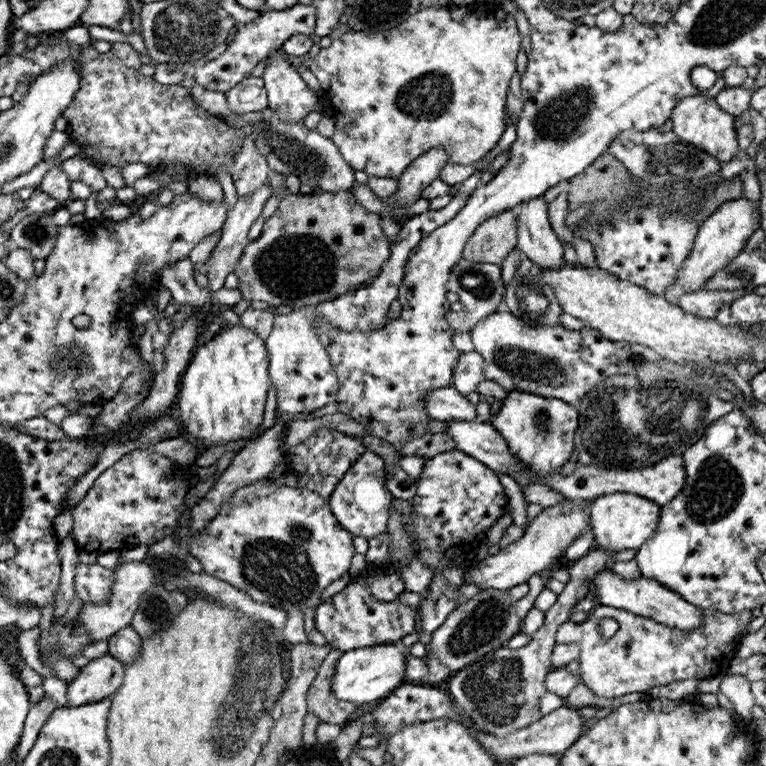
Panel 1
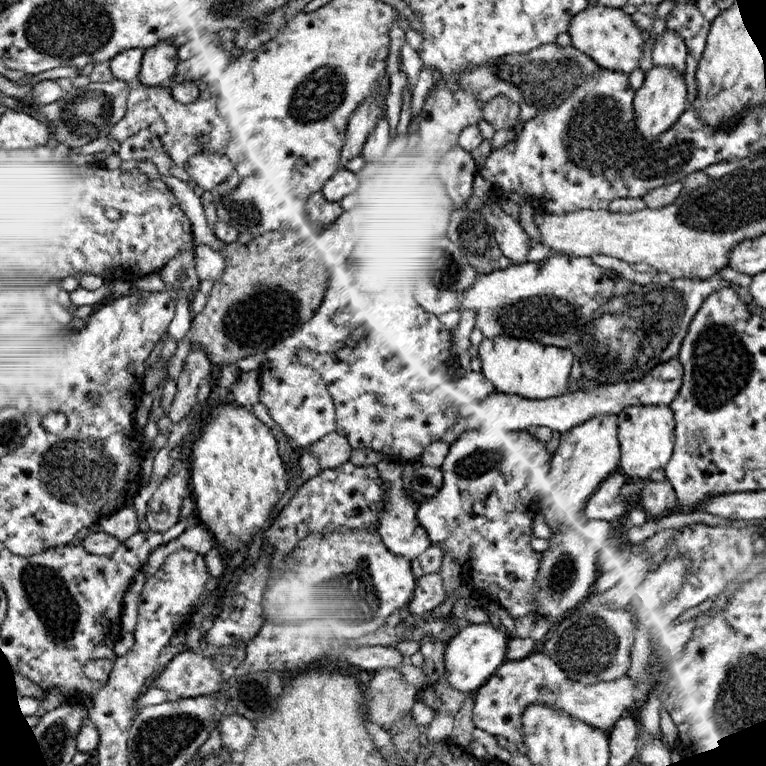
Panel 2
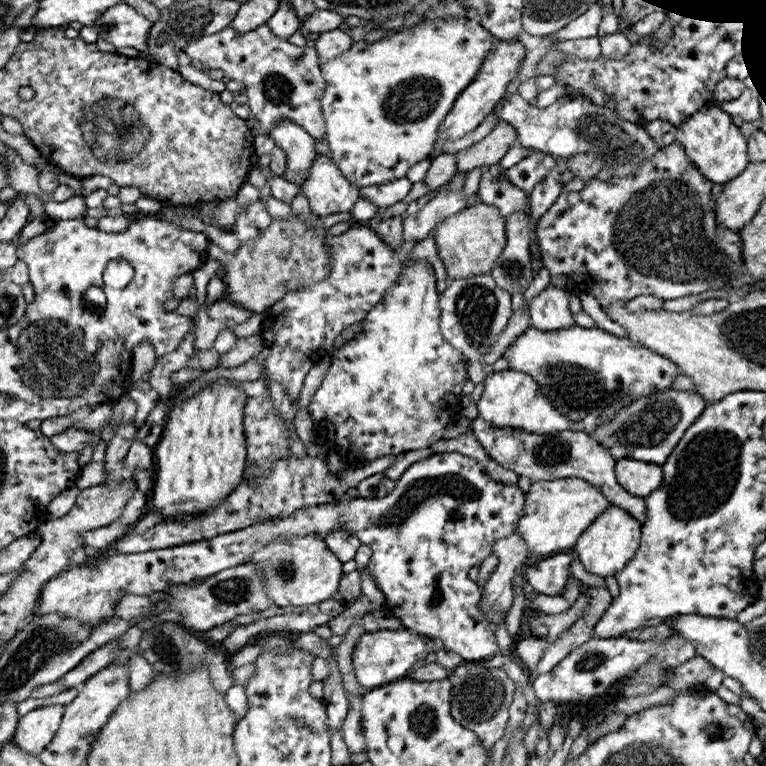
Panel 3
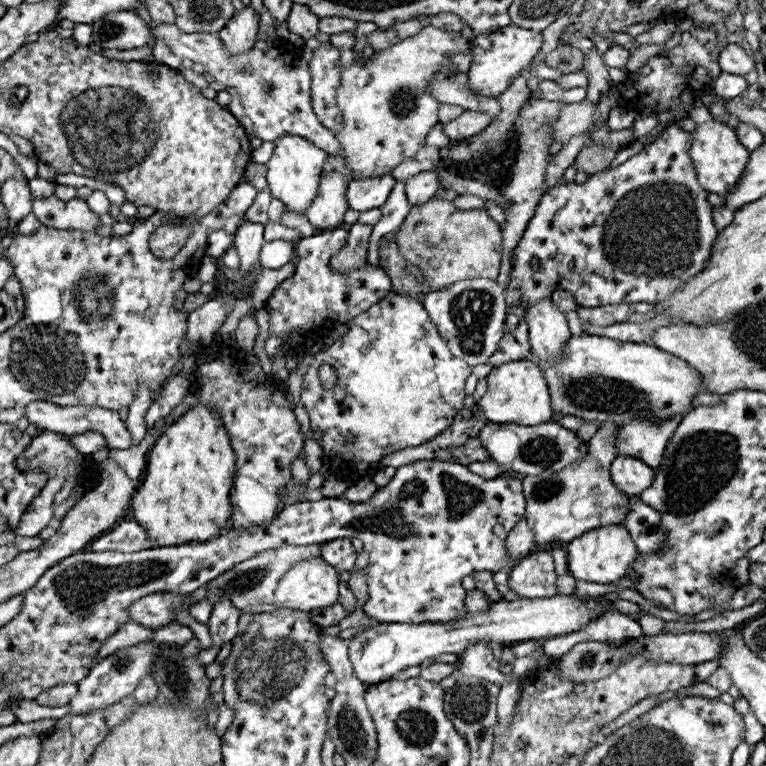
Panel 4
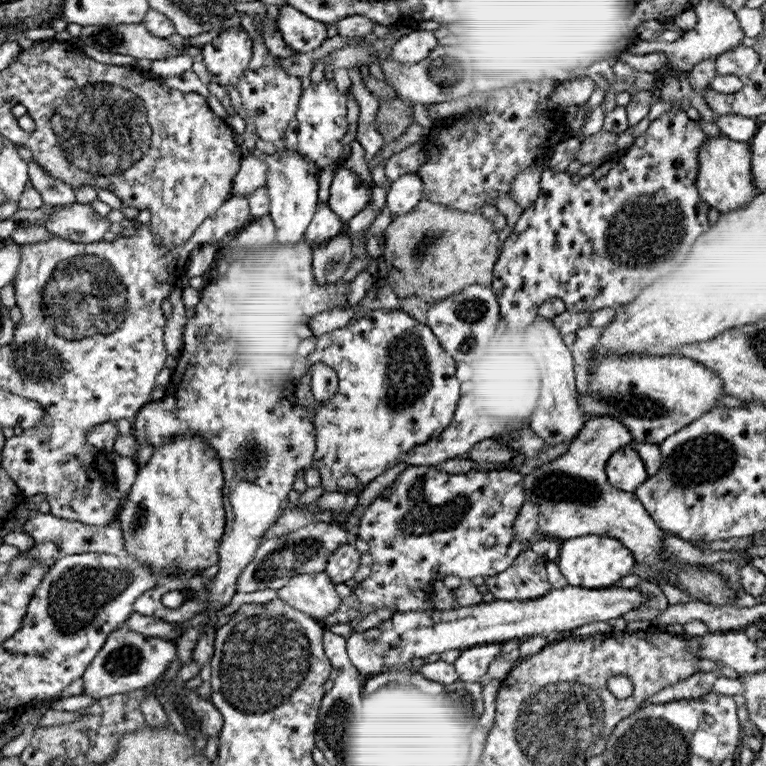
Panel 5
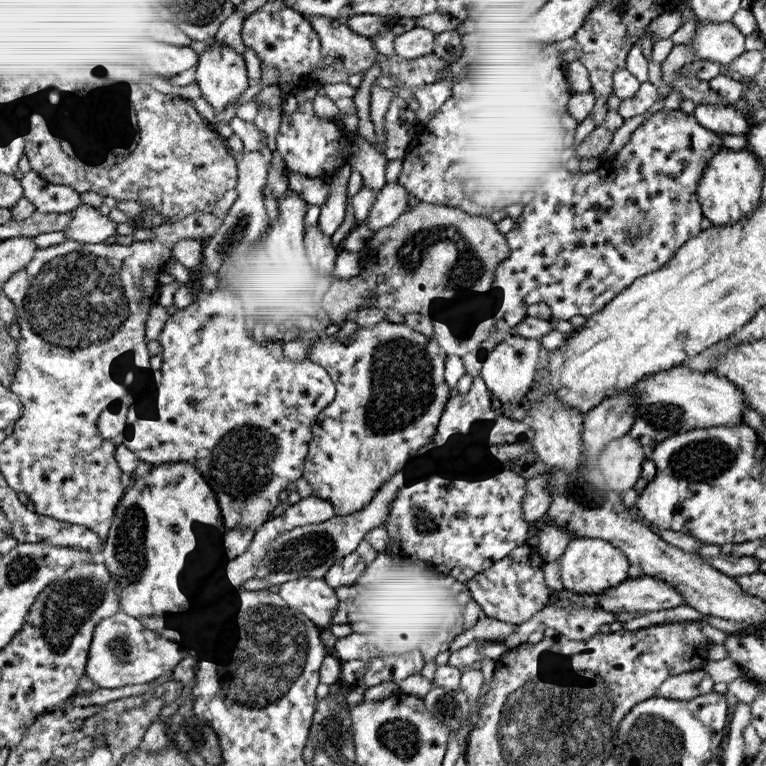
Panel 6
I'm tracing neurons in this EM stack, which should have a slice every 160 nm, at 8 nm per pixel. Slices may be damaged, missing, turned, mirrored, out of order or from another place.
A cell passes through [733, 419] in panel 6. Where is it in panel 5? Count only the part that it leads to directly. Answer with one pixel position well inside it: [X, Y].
[654, 397]

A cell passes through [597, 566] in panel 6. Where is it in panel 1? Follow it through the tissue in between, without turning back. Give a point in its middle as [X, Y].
[621, 521]

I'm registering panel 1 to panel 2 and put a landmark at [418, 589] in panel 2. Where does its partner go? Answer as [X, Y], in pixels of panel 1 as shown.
[347, 582]

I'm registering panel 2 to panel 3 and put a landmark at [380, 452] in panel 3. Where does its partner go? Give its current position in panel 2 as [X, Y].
[407, 455]

